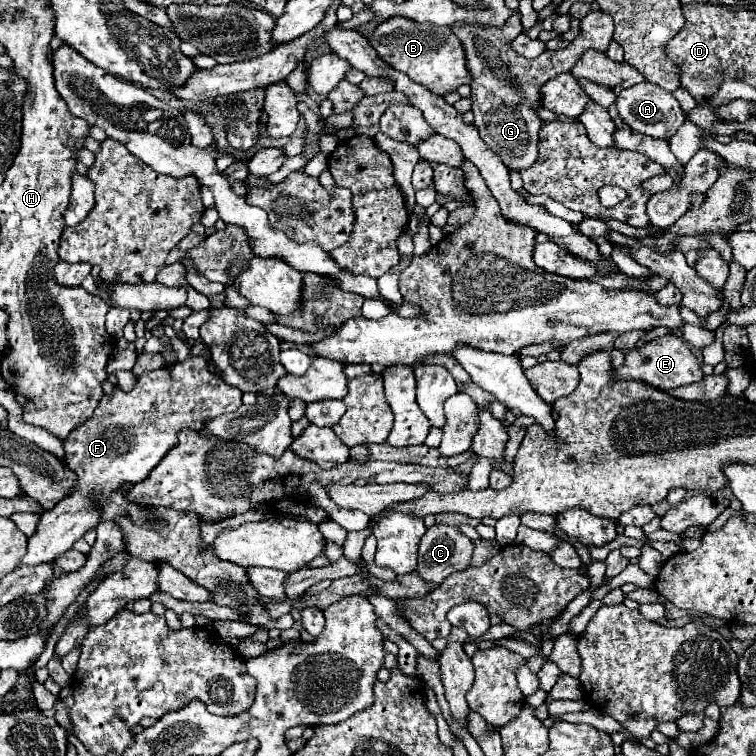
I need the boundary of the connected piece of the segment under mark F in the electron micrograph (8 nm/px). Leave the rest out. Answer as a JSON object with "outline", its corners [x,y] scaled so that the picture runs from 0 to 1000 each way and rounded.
{"outline":[[[250,470],[242,480],[231,480],[197,496],[187,496],[173,520],[152,515],[149,525],[136,522],[123,554],[110,560],[91,575],[86,589],[89,618],[102,626],[102,642],[94,655],[75,665],[67,676],[60,676],[49,705],[38,710],[38,724],[28,747],[52,747],[75,739],[75,734],[91,729],[112,702],[126,700],[134,689],[128,676],[128,657],[157,649],[165,639],[179,642],[189,636],[197,623],[213,610],[213,602],[234,586],[234,570],[239,565],[266,567],[271,554],[306,546],[319,538],[319,517],[300,509],[292,499],[276,493],[271,472]]]}

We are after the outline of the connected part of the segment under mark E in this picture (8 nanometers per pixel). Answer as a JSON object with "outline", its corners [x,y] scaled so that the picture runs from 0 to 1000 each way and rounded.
{"outline":[[[882,440],[877,446],[869,446],[864,451],[858,451],[848,464],[837,462],[827,467],[827,483],[821,488],[811,491],[813,501],[837,501],[837,504],[853,504],[869,515],[890,515],[890,512],[901,512],[901,509],[914,509],[919,504],[930,501],[930,491],[927,483],[922,478],[922,472],[911,464],[909,454],[890,443]]]}

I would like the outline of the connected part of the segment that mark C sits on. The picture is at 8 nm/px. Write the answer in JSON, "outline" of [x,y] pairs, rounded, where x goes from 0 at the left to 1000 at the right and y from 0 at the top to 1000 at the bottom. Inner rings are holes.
{"outline":[[[573,694],[554,718],[552,758],[565,774],[583,774],[597,758],[620,750],[626,734],[623,713],[597,694]]]}

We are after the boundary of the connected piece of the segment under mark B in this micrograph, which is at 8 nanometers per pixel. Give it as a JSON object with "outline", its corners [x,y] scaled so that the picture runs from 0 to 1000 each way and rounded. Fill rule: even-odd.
{"outline":[[[520,22],[507,28],[493,46],[488,46],[488,57],[512,86],[536,97],[544,107],[565,115],[575,126],[586,128],[604,120],[607,112],[623,110],[615,65],[594,36],[567,36],[567,30],[546,30],[546,25]]]}

